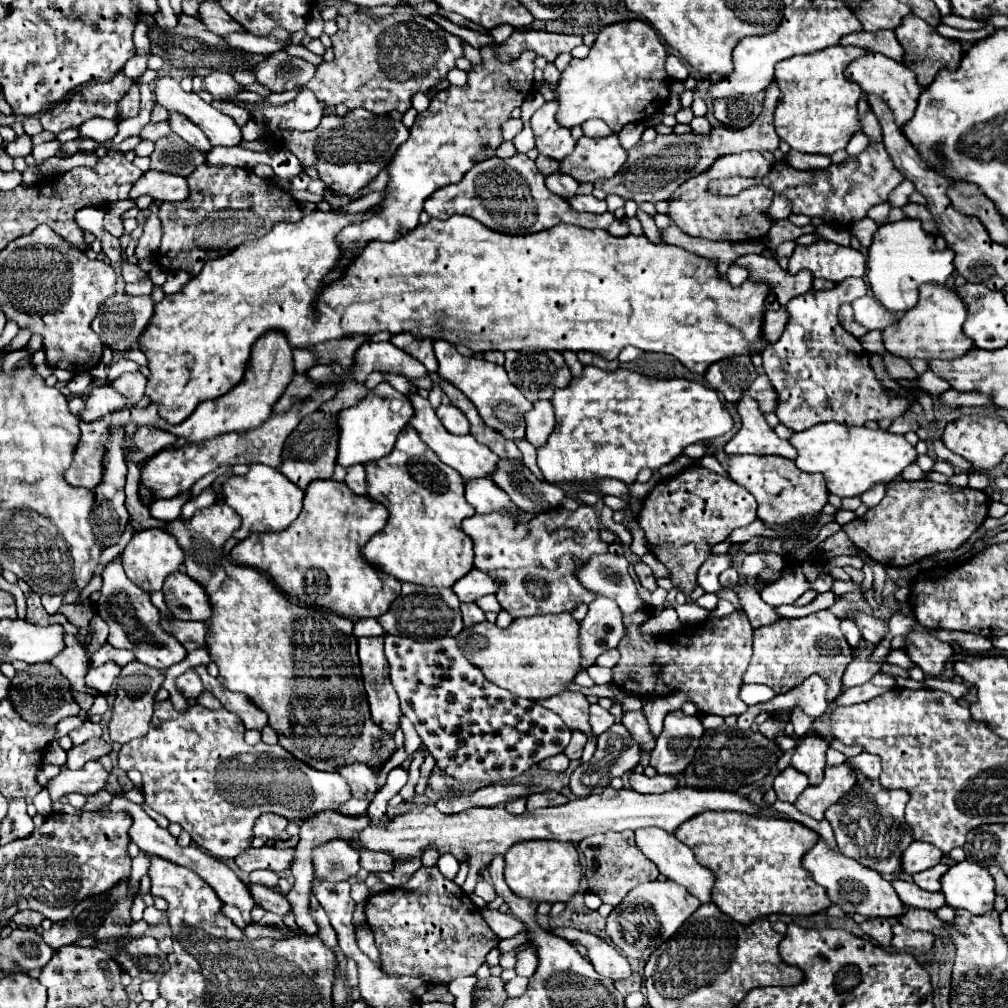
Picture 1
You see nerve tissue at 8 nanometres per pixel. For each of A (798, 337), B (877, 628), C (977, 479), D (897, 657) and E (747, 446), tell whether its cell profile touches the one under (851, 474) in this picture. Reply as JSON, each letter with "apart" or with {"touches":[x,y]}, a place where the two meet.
{"A":{"touches":[827,422]},"B":"apart","C":"apart","D":"apart","E":{"touches":[794,448]}}

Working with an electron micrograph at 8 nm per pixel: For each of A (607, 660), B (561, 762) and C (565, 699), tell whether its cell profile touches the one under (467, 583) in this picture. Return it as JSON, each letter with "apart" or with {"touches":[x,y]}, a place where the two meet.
{"A":"apart","B":"apart","C":"apart"}

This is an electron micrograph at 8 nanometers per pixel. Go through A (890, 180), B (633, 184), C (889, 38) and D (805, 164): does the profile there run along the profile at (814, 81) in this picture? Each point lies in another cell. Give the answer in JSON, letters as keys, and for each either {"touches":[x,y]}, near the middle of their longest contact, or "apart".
{"A":{"touches":[858,113]},"B":{"touches":[775,108]},"C":{"touches":[854,45]},"D":{"touches":[810,153]}}

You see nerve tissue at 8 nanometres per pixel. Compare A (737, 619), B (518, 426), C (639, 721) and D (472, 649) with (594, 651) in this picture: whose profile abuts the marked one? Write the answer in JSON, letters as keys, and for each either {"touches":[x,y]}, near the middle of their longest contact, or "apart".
{"A":{"touches":[624,630]},"B":"apart","C":"apart","D":{"touches":[579,646]}}

